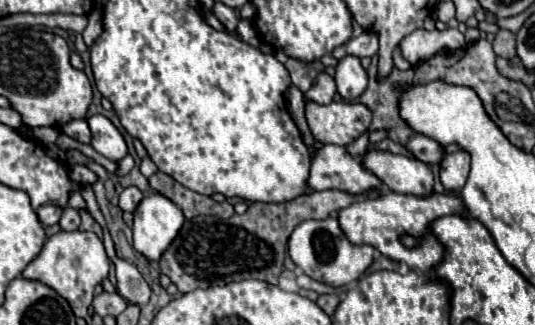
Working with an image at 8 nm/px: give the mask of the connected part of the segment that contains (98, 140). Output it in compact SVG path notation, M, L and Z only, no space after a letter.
M96 114L92 118L88 118L88 126L92 130L92 148L106 156L108 160L120 160L126 156L126 142L122 138L122 134L118 132L118 128L102 114Z

